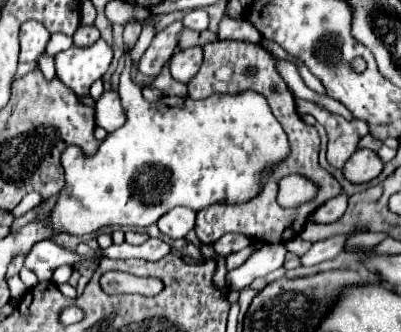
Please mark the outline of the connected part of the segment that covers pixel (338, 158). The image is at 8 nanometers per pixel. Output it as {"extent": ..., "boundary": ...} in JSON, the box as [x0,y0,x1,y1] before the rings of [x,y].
{"extent":[297,99,369,169],"boundary":[[[297,99],[297,111],[299,113],[311,113],[325,127],[327,137],[329,137],[327,161],[339,169],[353,155],[359,139],[369,133],[367,125],[363,125],[363,121],[347,121],[345,117],[329,113],[327,109],[323,109],[315,103],[303,101],[303,99]]]}

